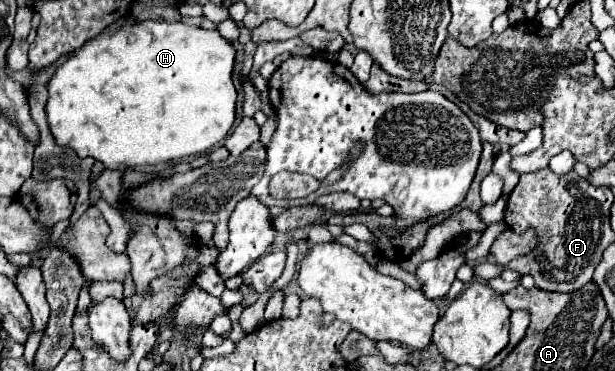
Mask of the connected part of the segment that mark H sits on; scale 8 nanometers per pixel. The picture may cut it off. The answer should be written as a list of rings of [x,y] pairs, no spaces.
[[[141,21],[123,25],[113,35],[97,35],[69,55],[51,77],[45,105],[49,129],[59,145],[69,145],[79,157],[93,157],[107,169],[157,165],[205,153],[225,139],[235,121],[237,91],[231,79],[235,55],[235,47],[217,31],[185,23]]]

